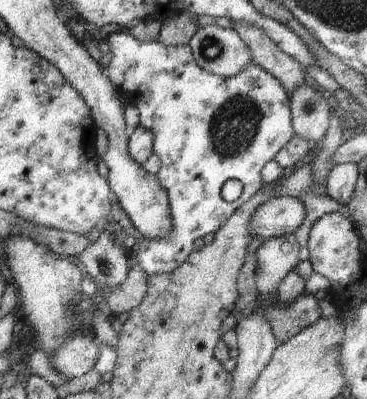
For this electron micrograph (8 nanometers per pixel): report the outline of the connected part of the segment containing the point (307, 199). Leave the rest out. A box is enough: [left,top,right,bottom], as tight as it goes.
[295,187,347,246]

